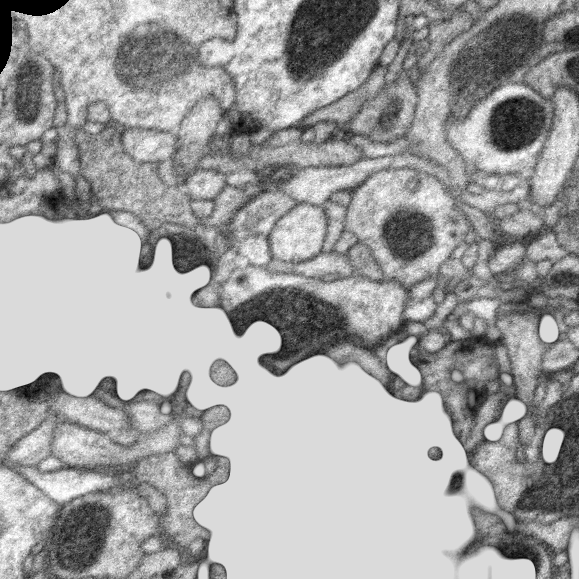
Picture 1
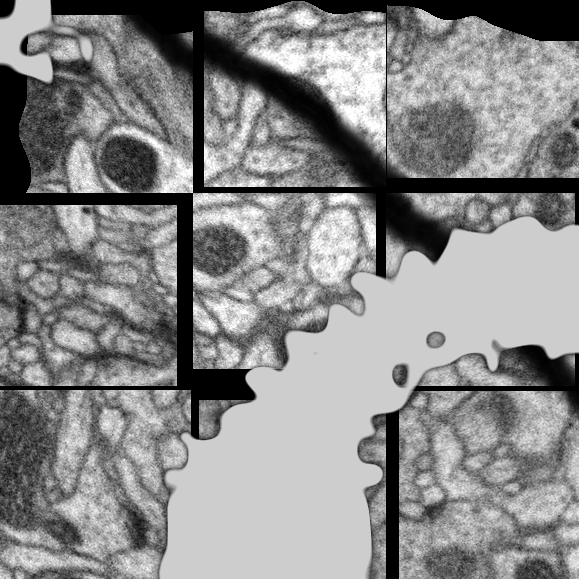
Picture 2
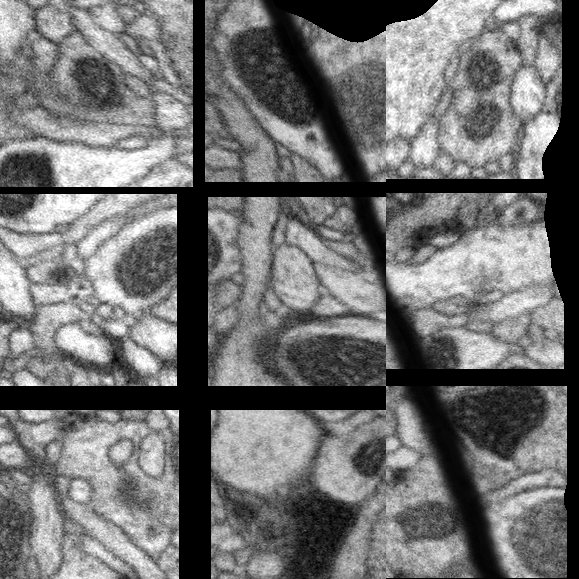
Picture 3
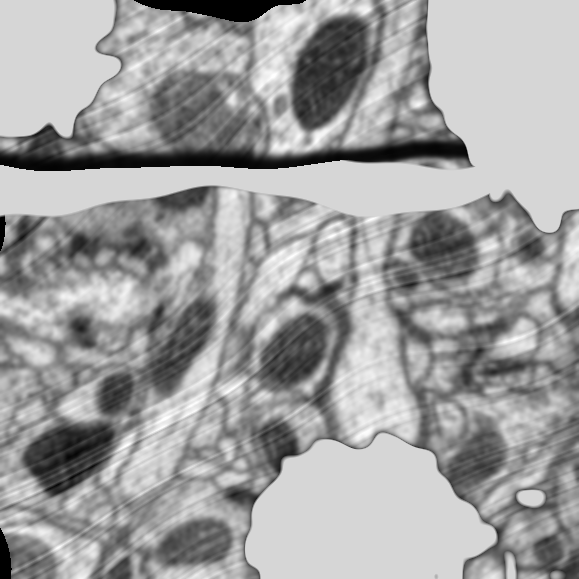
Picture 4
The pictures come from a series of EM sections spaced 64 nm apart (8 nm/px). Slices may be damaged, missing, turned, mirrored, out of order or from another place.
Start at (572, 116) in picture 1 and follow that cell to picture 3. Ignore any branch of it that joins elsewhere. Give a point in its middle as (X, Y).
(1, 272)

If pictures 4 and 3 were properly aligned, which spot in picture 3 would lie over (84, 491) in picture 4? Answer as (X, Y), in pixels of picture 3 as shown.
(477, 464)

